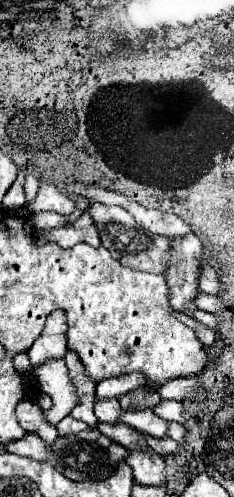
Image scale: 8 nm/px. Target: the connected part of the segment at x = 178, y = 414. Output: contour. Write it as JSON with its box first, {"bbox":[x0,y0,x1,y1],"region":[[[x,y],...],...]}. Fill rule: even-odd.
{"bbox":[153,399,185,423],"region":[[[161,399],[159,405],[153,407],[153,411],[155,411],[155,415],[159,415],[165,421],[177,421],[177,423],[185,421],[185,417],[183,417],[183,403],[179,403],[179,401]]]}

